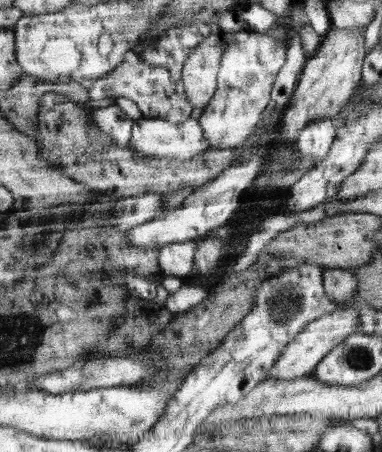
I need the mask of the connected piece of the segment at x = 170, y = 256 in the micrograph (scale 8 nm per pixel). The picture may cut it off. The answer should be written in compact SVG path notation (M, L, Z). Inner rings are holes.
M196 240L177 242L165 245L160 249L160 266L163 274L185 278L196 274L195 265L198 252Z

